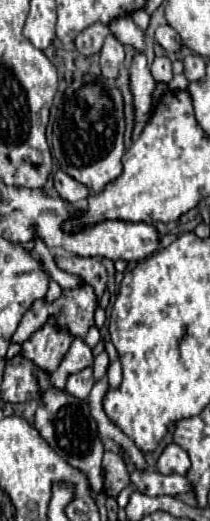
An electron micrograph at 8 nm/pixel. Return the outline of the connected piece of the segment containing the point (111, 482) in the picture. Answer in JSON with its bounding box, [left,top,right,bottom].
[102,452,130,496]

